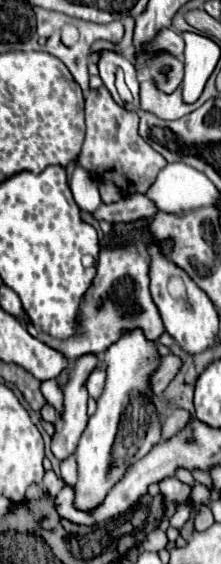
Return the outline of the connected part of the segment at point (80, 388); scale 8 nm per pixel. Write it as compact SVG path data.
M84 355L80 357L70 373L70 381L64 387L64 413L58 415L54 423L54 435L52 435L52 453L58 461L64 461L76 451L78 439L82 431L86 429L88 415L86 415L86 401L88 401L88 391L86 391L86 379L90 371L96 367L98 359L94 355Z

